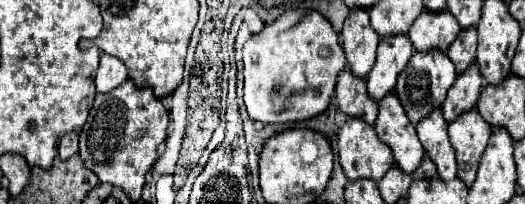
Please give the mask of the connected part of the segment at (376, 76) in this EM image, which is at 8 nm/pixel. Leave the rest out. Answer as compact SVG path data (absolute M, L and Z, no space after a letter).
M404 33L388 35L380 39L376 63L366 79L370 97L380 101L386 93L394 91L396 77L408 65L412 53L414 53L414 47Z

